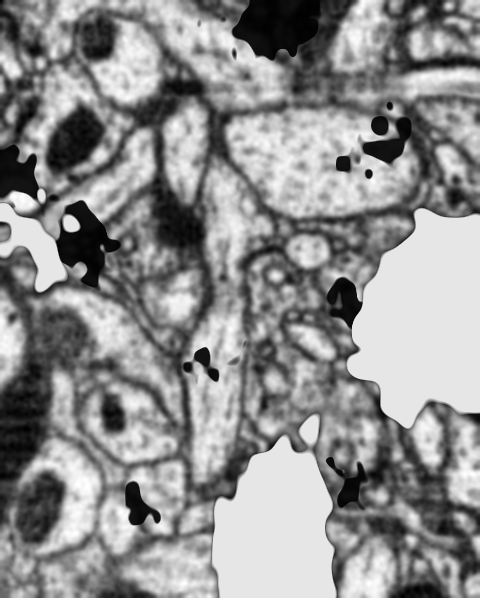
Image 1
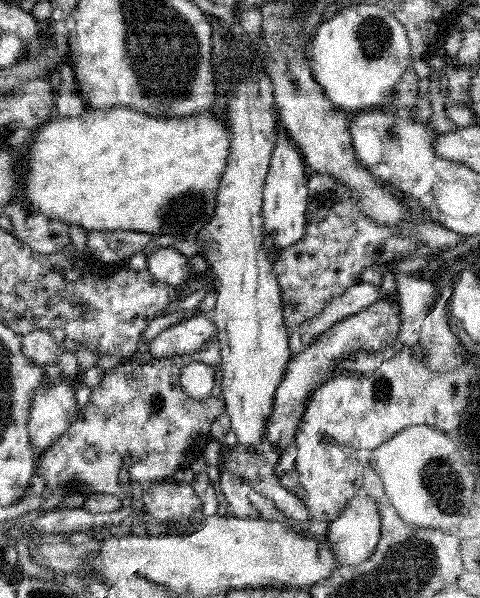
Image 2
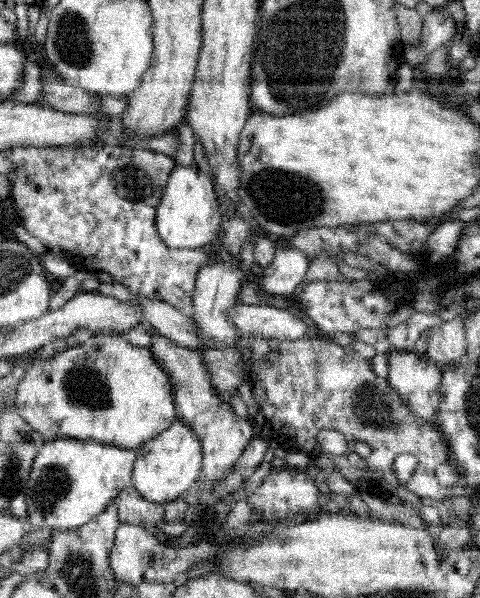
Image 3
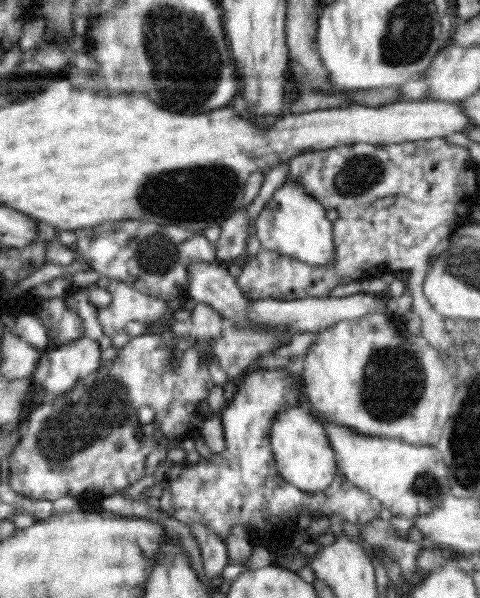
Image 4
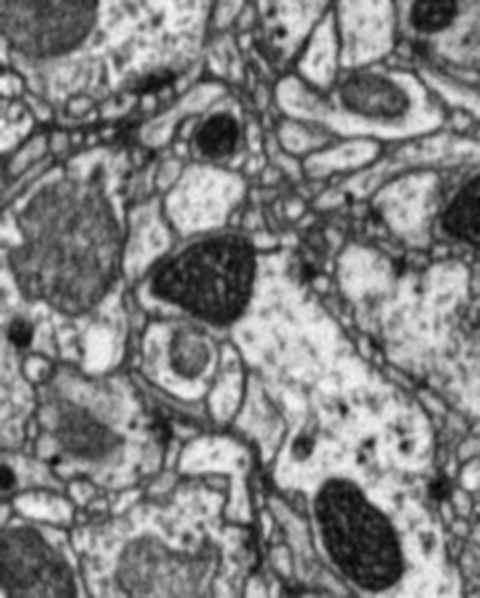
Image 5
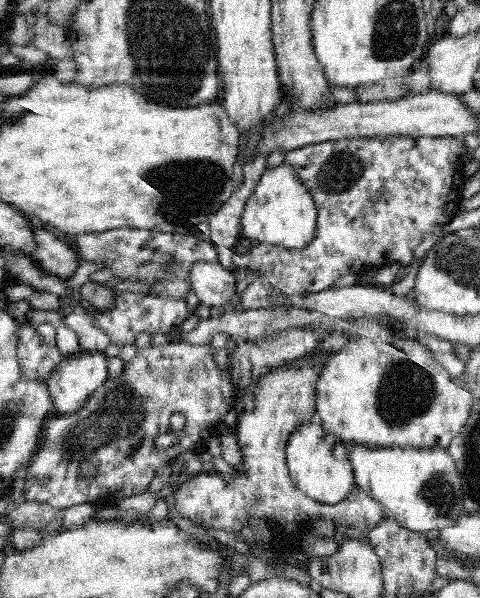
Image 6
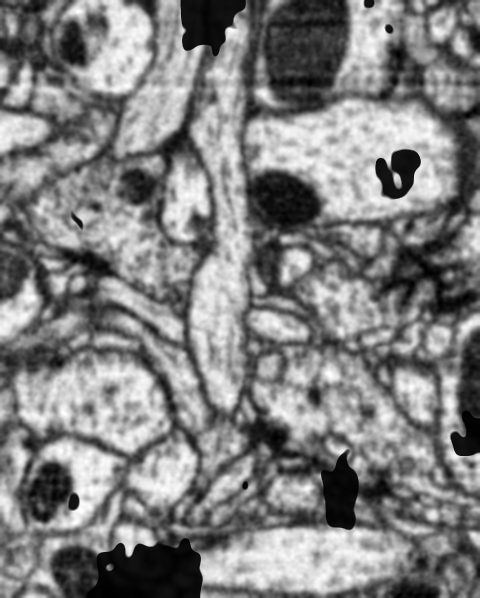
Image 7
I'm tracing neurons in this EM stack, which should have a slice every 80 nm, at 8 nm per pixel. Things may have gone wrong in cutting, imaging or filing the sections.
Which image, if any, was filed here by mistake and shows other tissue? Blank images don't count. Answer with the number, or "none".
5

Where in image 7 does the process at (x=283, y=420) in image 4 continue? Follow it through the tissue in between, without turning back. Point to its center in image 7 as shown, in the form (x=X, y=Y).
(x=161, y=475)

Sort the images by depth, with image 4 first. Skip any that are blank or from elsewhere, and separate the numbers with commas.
4, 6, 3, 7, 2, 1

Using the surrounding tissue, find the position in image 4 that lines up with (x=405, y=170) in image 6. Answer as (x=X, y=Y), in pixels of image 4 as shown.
(x=417, y=177)

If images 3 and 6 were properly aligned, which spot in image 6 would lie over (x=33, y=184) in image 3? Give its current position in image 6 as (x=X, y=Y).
(x=434, y=177)

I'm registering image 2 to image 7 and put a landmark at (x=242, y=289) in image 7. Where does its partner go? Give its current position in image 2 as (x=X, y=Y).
(x=227, y=298)

